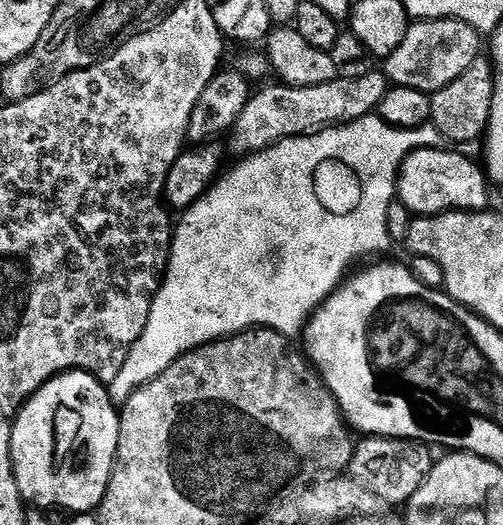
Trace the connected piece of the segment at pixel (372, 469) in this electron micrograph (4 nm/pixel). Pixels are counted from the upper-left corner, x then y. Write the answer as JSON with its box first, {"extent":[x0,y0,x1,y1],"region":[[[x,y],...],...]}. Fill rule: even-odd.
{"extent":[352,436,435,506],"region":[[[370,436],[354,447],[352,479],[394,506],[404,505],[423,486],[433,469],[435,456],[426,445],[415,440],[390,440],[387,436]]]}

